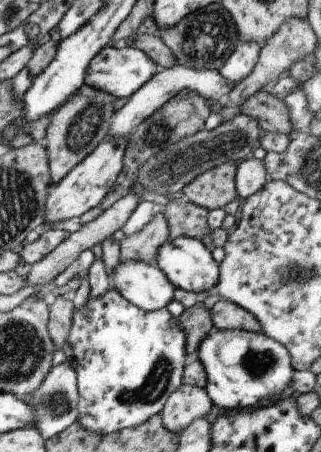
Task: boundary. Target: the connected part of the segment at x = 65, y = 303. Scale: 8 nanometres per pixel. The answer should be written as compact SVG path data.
M59 295L57 298L49 300L50 319L48 322L48 333L55 346L61 349L67 342L69 330L71 330L71 320L73 320L73 302L70 295Z

